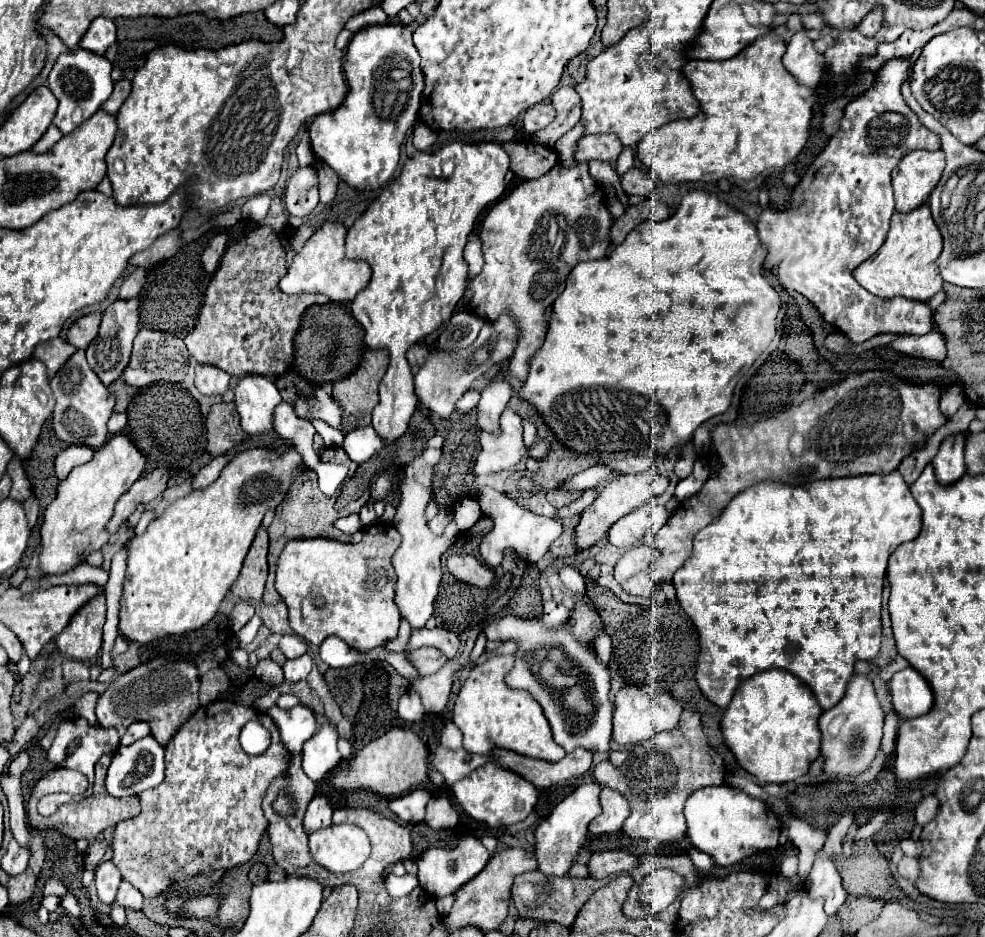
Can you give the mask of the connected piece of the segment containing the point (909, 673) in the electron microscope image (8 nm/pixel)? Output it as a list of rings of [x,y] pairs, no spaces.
[[[905,668],[893,674],[889,686],[895,712],[901,718],[917,718],[933,708],[933,690],[915,668]]]

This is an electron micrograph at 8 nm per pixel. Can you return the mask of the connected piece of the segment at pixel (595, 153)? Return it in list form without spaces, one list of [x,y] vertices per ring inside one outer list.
[[[585,136],[583,140],[577,142],[575,158],[579,162],[587,160],[603,160],[611,162],[617,160],[623,152],[623,144],[617,140],[617,136]]]

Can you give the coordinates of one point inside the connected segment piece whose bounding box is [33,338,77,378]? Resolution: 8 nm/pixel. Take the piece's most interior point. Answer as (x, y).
(53, 354)

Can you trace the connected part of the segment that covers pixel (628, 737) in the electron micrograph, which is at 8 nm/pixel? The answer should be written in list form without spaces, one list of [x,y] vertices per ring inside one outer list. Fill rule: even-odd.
[[[653,684],[625,685],[615,696],[613,714],[613,740],[623,746],[633,746],[653,738],[659,732],[671,732],[679,728],[683,706],[665,689]]]

